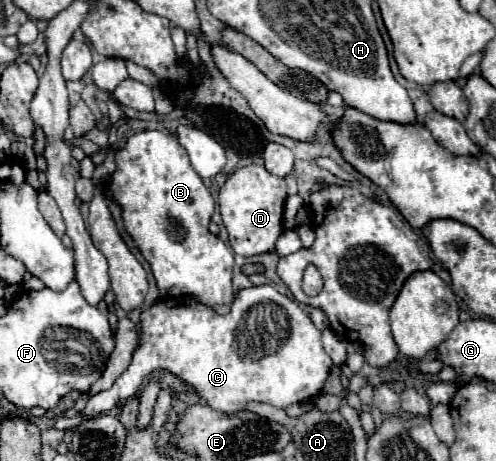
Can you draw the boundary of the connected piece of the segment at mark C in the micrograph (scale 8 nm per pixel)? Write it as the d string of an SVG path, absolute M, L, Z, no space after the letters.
M260 285L260 287L250 287L242 289L228 315L218 315L210 307L202 303L192 303L192 305L178 305L168 309L168 301L158 301L150 309L142 313L142 339L138 349L134 351L130 367L122 373L122 377L106 391L96 393L88 399L86 407L74 415L74 417L60 417L54 423L54 429L60 431L74 431L78 425L84 421L98 417L116 405L124 403L126 399L134 397L142 381L152 375L156 369L166 369L178 377L182 377L188 385L194 387L194 391L214 409L222 413L236 413L246 407L250 401L262 401L270 403L274 407L288 407L294 403L300 403L304 399L310 399L320 393L330 369L332 369L332 359L322 347L322 333L316 329L312 323L310 315L290 297L278 293L272 285Z

